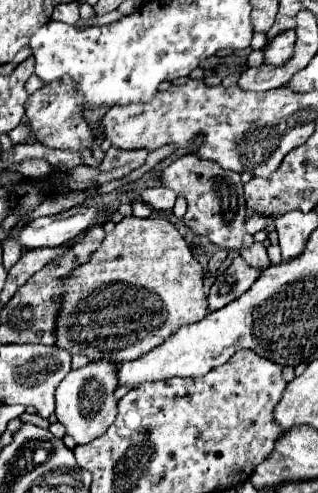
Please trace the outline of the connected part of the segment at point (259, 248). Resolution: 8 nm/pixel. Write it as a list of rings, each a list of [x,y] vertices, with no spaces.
[[[255,242],[251,248],[241,250],[241,258],[243,258],[249,266],[257,268],[259,272],[263,272],[263,270],[267,270],[267,268],[271,266],[271,262],[269,262],[269,258],[267,258],[265,246],[263,246],[263,244],[257,244],[257,242]]]

